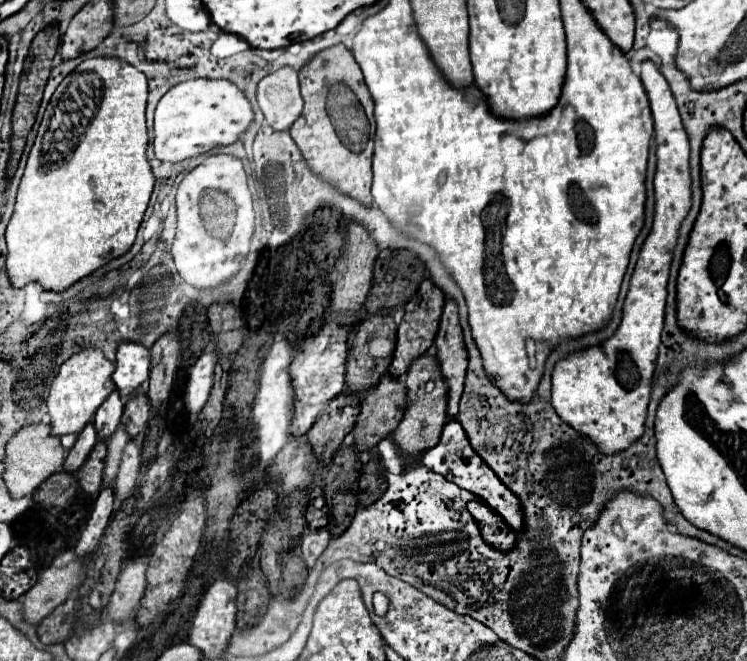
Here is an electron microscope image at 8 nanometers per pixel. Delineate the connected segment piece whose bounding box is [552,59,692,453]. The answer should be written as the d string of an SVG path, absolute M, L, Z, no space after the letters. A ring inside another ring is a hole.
M646 59L640 63L640 79L644 83L644 89L648 91L650 99L650 109L654 117L654 141L656 141L656 175L654 175L654 223L652 231L648 233L632 279L630 279L630 289L624 299L622 307L622 321L614 335L604 341L600 347L586 347L582 351L566 355L566 359L560 359L554 365L552 371L552 407L556 413L562 417L562 421L572 423L572 427L578 427L584 435L590 435L602 447L602 451L612 453L612 451L622 451L626 449L632 439L638 439L644 431L644 419L646 419L646 407L650 401L650 381L656 365L656 355L658 355L658 345L660 345L660 333L664 325L664 305L666 305L666 283L670 275L670 261L672 261L672 249L678 239L678 227L682 219L686 217L690 209L690 167L688 167L688 157L690 157L690 145L686 139L686 131L682 127L678 107L674 103L674 95L670 95L670 87L664 79L664 75L658 71L658 67Z

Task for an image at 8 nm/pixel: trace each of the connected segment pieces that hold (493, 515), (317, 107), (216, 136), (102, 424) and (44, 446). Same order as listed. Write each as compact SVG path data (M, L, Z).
M470 501L468 511L480 523L478 527L480 527L482 537L488 545L492 545L496 549L502 549L502 551L508 551L514 545L514 537L508 539L508 535L510 535L508 523L494 509L490 509L486 503Z
M338 43L334 47L328 47L320 53L316 53L302 69L300 69L300 89L302 89L302 99L304 99L304 111L302 115L294 121L294 125L290 127L290 135L296 141L296 145L300 147L302 155L306 157L310 169L318 175L322 175L328 183L334 183L342 193L358 199L364 205L372 203L370 197L370 183L372 183L372 137L368 147L364 147L360 153L354 153L350 147L346 147L340 137L336 135L330 117L326 115L326 91L336 83L336 81L348 81L348 85L354 89L354 93L358 95L362 107L366 109L366 115L372 121L372 99L368 93L368 87L362 85L364 77L362 71L352 55L352 51Z
M190 79L174 85L154 113L154 155L164 163L180 163L218 145L234 143L250 125L252 107L244 93L224 79Z
M112 391L106 397L106 401L98 407L96 417L94 417L94 427L96 427L100 439L108 439L114 433L114 429L120 423L122 409L124 409L124 399L120 397L118 391Z
M28 425L22 427L6 445L6 471L4 471L4 481L8 487L8 493L18 497L32 497L34 491L44 483L52 473L62 471L64 463L64 449L60 445L60 439L50 433L50 425Z

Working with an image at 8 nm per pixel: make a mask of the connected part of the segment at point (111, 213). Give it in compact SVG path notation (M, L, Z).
M94 57L82 61L76 71L64 77L64 81L58 85L54 91L46 113L42 117L36 143L28 155L26 171L22 177L22 183L18 187L18 197L16 197L16 207L14 215L6 227L6 243L8 243L8 259L6 259L6 271L14 287L24 287L30 281L40 281L44 289L54 289L54 291L64 291L68 285L76 283L80 277L90 275L98 267L102 267L108 259L118 257L126 253L136 237L136 231L142 223L144 211L148 207L148 199L154 187L154 175L150 171L150 165L146 161L146 145L148 145L148 133L146 133L146 119L144 119L144 109L146 109L146 99L148 99L148 81L142 71L138 71L134 65L118 59L118 57Z

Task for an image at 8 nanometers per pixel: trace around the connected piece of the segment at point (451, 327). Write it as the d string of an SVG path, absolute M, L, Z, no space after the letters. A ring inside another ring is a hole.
M448 299L444 305L434 345L440 371L448 383L448 417L454 417L458 413L458 401L464 389L464 377L468 367L468 353L462 327L458 323L458 305L454 299Z

